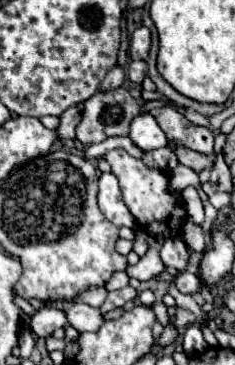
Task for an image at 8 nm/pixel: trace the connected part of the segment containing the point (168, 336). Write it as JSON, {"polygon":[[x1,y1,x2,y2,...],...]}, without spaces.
{"polygon":[[167,324,167,326,165,326,165,330,163,330,163,334,161,334,161,338,157,338,157,340,155,340,155,344,157,344,159,348,165,348,165,346,169,346,169,344,177,338,177,334,179,334,179,332,177,332,177,328,175,328,173,324]]}

